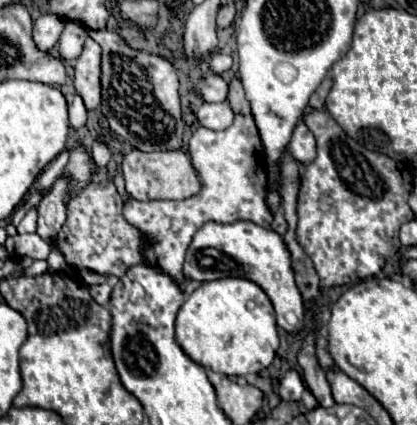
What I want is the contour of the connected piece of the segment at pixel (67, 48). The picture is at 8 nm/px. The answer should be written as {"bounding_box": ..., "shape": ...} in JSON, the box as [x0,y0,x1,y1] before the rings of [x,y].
{"bounding_box":[59,22,87,60],"shape":[[[65,22],[65,30],[59,38],[59,54],[65,60],[73,60],[79,58],[83,42],[87,38],[87,30],[81,28],[81,24],[73,24],[73,22]]]}

